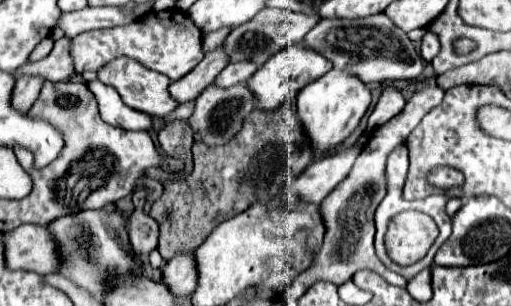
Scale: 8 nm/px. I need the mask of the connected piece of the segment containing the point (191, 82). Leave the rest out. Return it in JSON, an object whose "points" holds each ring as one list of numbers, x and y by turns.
{"points":[[223,46,207,52,205,58,187,76,183,76,181,80,177,80,169,86,171,96,179,104,183,104,187,100,195,100,209,84,215,82,215,78,227,66,227,62,229,62,229,56,225,54]]}

